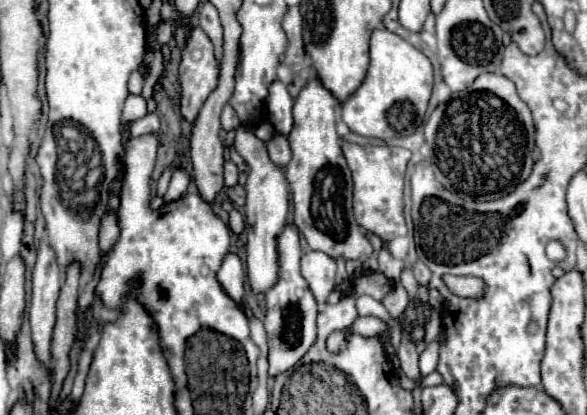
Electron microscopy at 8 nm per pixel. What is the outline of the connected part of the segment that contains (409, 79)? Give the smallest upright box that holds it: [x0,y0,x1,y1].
[341,29,433,139]

